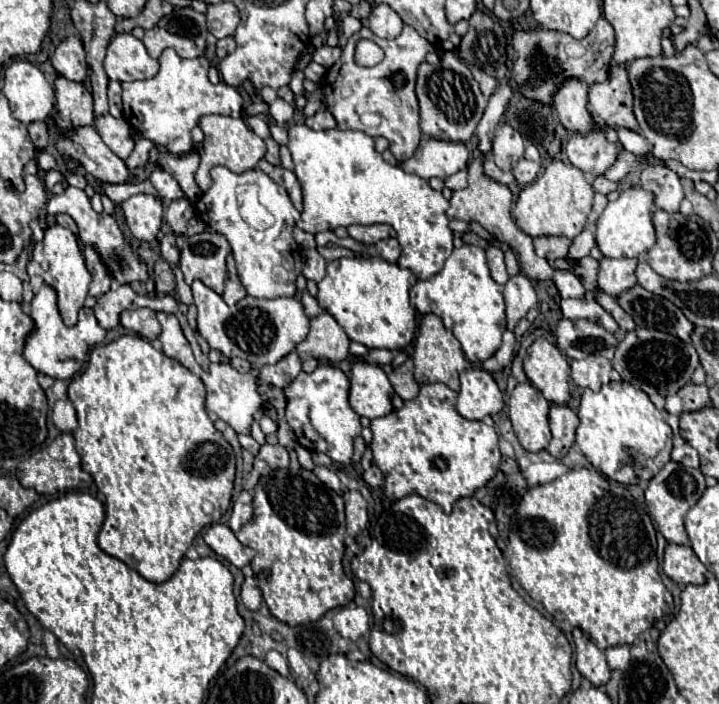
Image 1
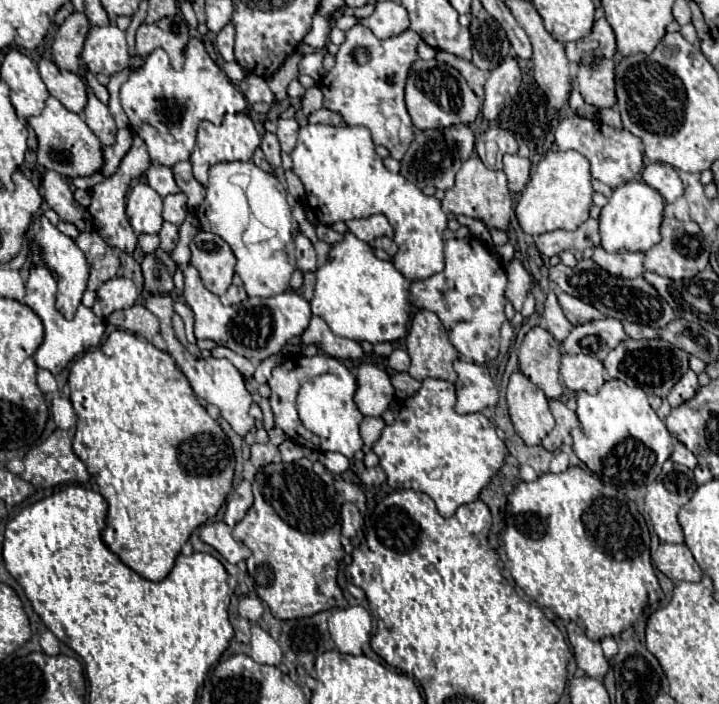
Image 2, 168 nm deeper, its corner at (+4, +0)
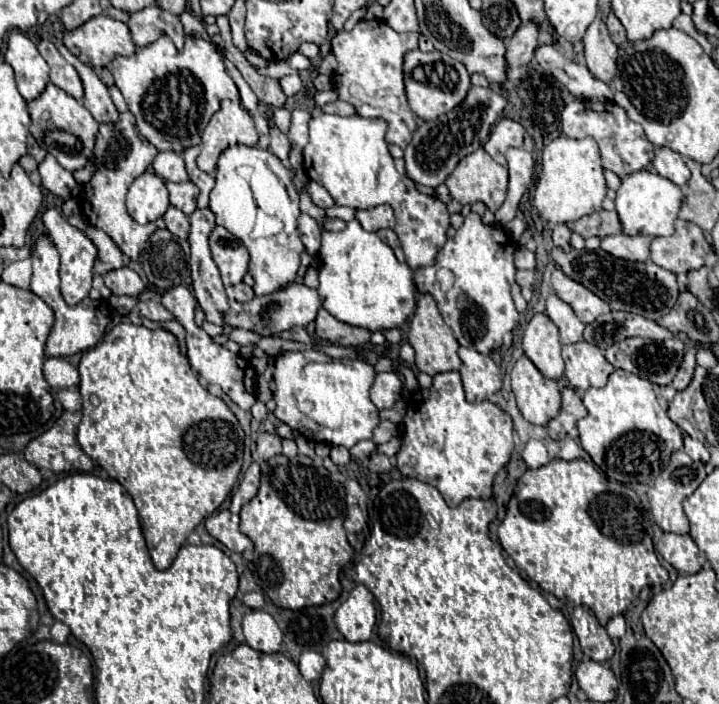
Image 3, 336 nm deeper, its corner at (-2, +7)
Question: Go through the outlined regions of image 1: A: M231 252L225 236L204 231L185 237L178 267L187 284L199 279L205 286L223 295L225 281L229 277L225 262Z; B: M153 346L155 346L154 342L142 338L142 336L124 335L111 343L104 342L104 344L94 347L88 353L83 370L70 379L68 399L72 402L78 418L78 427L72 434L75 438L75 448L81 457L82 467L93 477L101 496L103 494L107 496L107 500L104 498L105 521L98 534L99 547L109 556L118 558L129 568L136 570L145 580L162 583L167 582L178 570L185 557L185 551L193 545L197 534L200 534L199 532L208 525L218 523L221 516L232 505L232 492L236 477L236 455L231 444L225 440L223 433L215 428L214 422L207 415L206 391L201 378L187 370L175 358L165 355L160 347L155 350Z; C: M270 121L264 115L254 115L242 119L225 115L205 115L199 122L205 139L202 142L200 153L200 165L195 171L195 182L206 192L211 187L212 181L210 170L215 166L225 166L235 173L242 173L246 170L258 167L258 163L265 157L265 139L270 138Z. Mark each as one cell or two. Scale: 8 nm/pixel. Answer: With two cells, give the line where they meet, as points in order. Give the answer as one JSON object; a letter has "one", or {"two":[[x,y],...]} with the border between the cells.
{"A":"one","B":"one","C":{"two":[[244,119],[245,123],[263,141]]}}

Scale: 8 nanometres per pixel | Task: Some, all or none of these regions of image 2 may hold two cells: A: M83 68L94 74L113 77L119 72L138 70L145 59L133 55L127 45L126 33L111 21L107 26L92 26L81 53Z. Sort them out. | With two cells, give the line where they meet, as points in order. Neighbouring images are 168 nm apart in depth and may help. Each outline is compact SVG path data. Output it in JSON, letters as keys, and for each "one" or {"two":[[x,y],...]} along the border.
{"A":"one"}

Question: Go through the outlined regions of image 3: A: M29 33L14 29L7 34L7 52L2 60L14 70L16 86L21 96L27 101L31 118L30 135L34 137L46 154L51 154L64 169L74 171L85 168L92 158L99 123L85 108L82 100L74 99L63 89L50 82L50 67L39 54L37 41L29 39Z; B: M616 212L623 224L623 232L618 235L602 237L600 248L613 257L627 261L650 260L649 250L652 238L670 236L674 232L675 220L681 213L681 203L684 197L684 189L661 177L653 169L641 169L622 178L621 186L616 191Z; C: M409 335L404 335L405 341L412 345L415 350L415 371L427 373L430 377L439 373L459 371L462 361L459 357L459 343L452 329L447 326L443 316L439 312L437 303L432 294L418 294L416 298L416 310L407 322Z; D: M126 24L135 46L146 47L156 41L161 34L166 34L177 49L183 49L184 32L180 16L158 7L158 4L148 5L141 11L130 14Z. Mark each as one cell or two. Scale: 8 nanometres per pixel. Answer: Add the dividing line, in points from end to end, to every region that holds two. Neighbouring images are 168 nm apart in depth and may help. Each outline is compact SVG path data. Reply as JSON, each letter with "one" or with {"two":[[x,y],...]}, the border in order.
{"A":{"two":[[50,82],[40,93],[27,102]]},"B":{"two":[[622,233],[625,232],[628,235],[642,233],[651,238]]},"C":"one","D":"one"}

